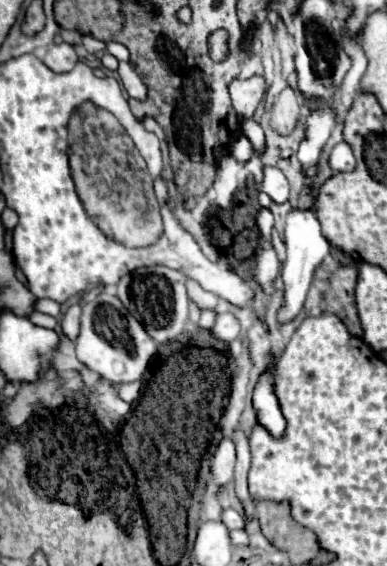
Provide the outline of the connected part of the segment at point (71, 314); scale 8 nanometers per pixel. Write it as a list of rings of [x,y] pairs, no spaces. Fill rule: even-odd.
[[[72,304],[66,310],[64,318],[62,318],[62,330],[64,330],[64,334],[70,340],[76,340],[76,336],[78,336],[78,330],[80,330],[80,312],[82,312],[80,304]]]

